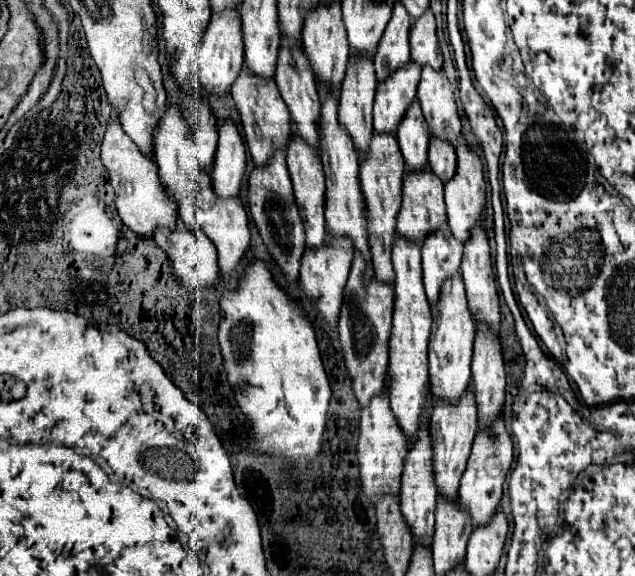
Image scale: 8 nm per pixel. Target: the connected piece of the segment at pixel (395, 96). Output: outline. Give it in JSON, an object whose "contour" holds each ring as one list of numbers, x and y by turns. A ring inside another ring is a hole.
{"contour":[[407,62,407,70,395,70,387,82,377,84,373,104,373,124,377,132,395,132,407,106,417,94,421,66]]}

